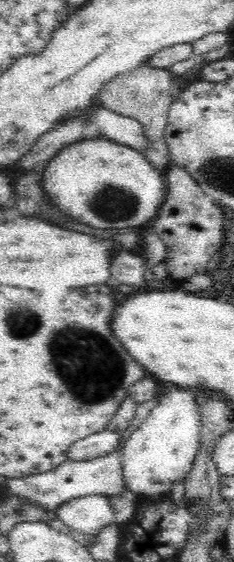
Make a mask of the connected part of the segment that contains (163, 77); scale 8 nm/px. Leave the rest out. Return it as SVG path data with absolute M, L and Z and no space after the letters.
M143 65L117 74L99 91L100 103L105 109L136 119L141 123L147 138L147 145L142 153L151 162L153 168L162 172L167 171L172 163L164 131L168 123L170 105L178 85L179 80L169 69Z

